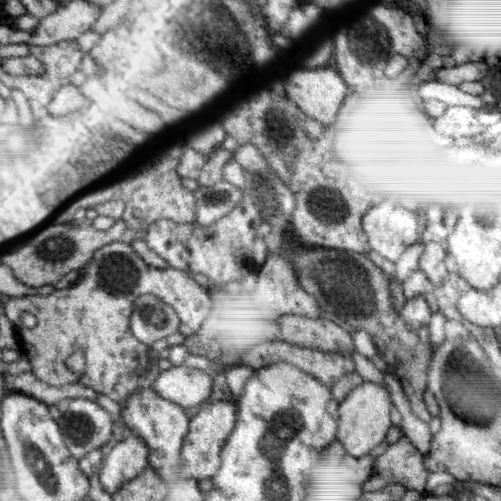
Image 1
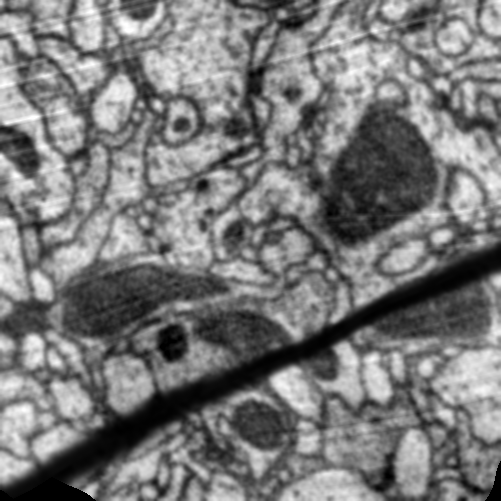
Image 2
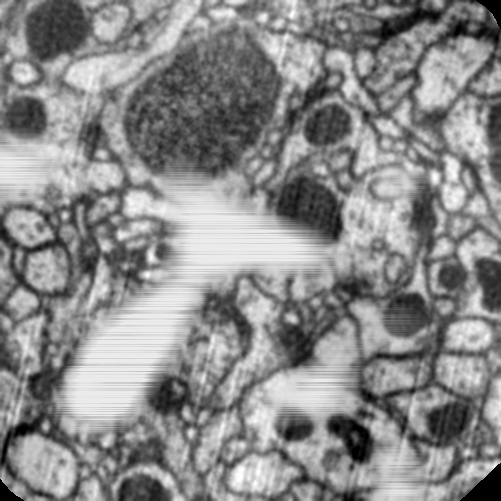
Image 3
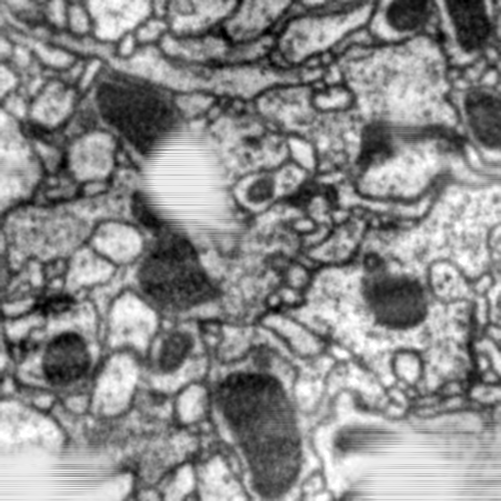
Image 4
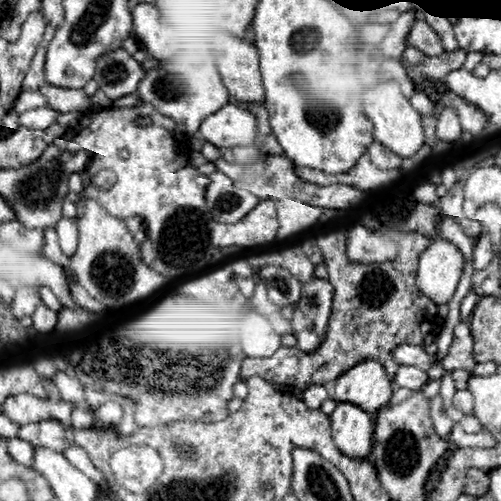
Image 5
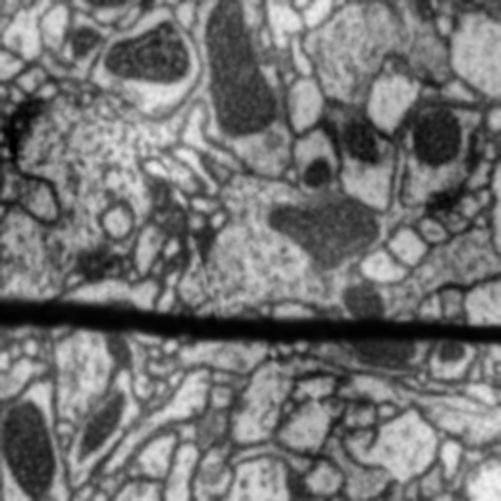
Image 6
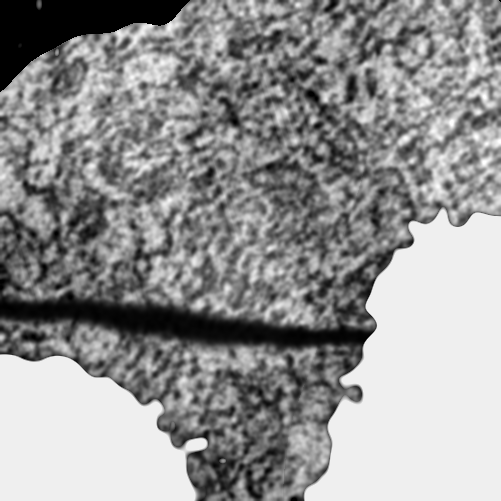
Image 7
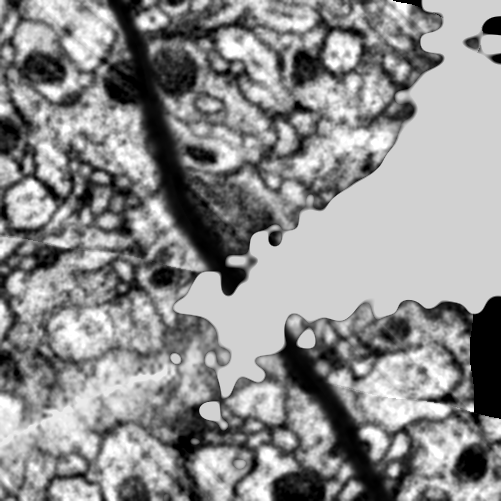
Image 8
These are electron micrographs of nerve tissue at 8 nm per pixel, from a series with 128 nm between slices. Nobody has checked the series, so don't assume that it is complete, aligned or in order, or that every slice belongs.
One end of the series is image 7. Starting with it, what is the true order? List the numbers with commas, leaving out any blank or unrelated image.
7, 8, 3, 5, 1, 2, 4, 6

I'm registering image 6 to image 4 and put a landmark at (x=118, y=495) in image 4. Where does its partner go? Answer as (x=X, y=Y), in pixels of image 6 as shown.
(x=383, y=0)

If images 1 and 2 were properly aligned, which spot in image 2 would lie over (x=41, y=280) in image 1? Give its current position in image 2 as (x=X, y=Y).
(x=273, y=55)

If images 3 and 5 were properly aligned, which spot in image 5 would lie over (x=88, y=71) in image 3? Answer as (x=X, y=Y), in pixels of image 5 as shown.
(x=190, y=461)

